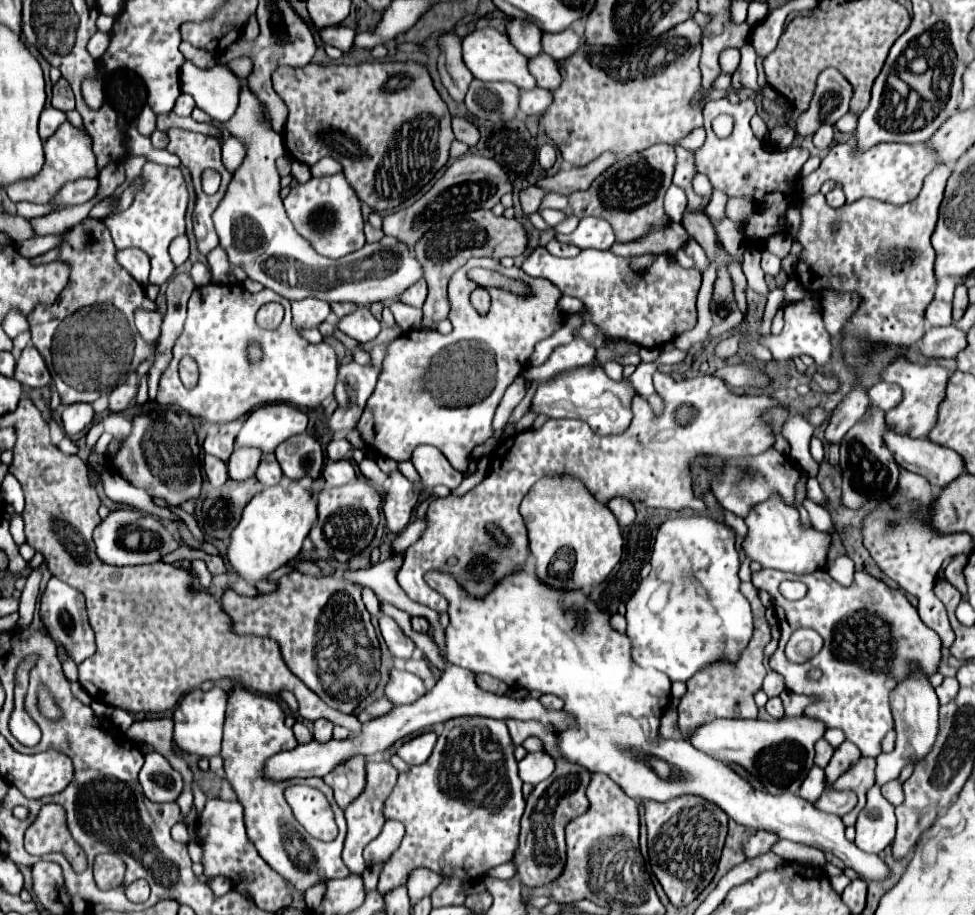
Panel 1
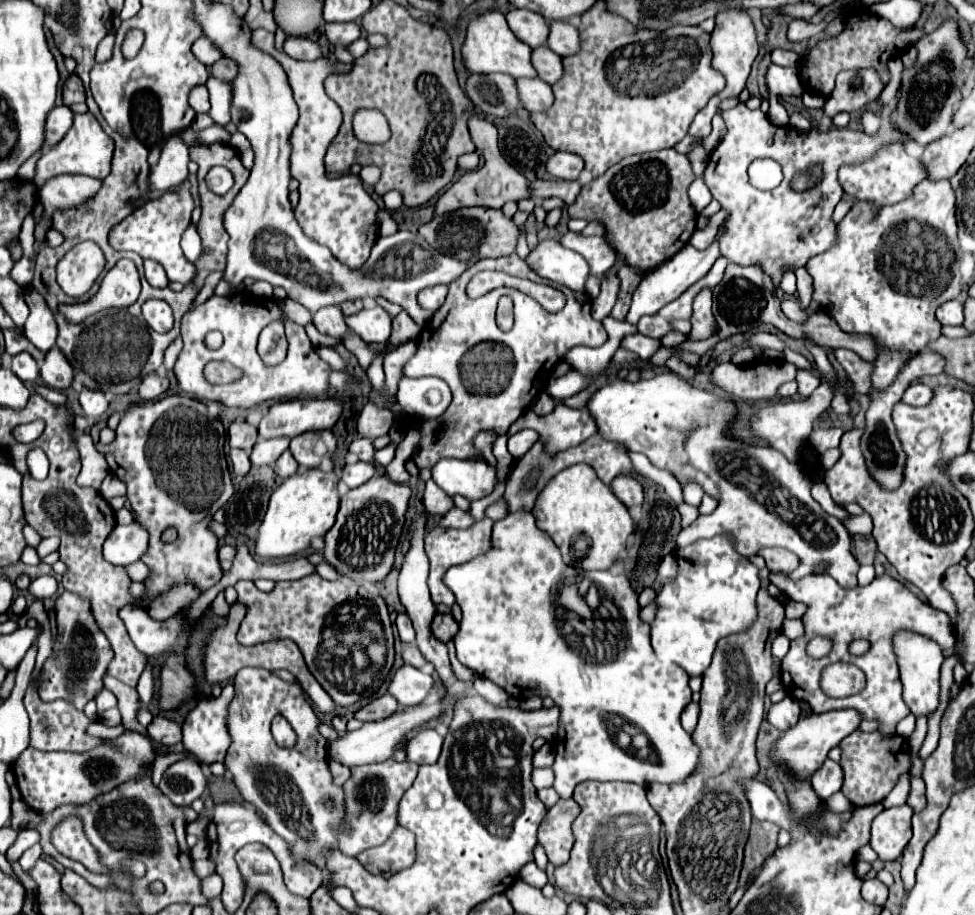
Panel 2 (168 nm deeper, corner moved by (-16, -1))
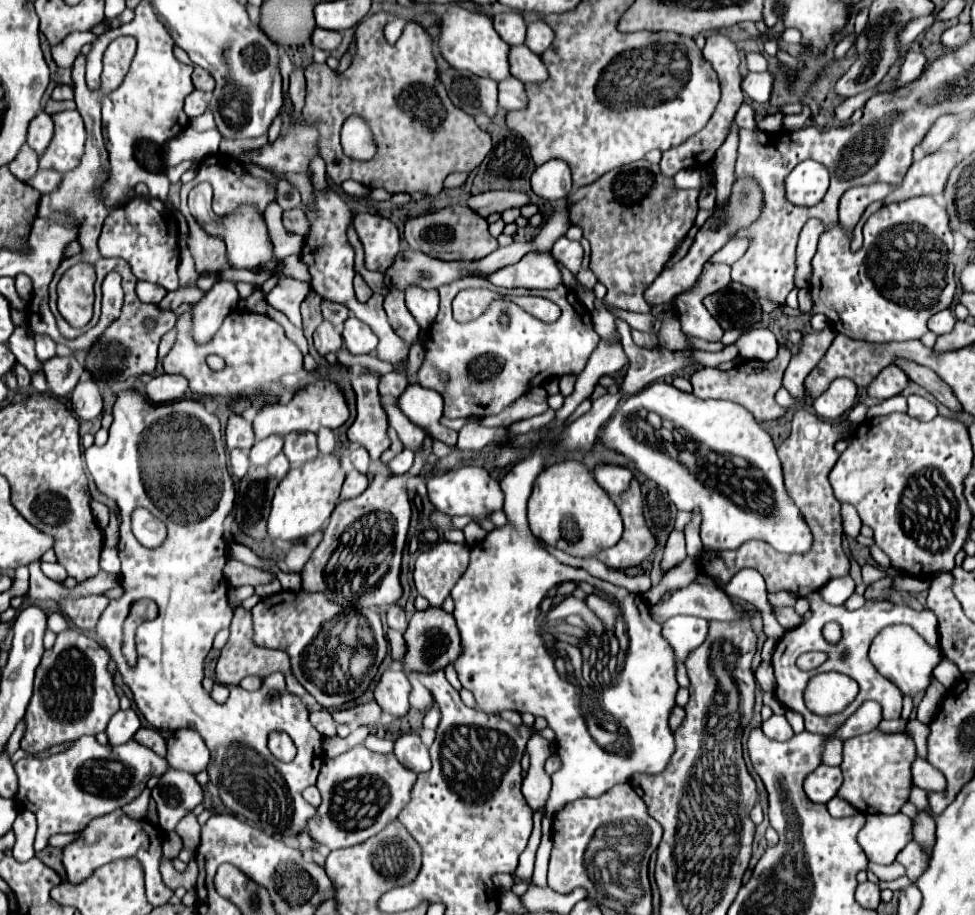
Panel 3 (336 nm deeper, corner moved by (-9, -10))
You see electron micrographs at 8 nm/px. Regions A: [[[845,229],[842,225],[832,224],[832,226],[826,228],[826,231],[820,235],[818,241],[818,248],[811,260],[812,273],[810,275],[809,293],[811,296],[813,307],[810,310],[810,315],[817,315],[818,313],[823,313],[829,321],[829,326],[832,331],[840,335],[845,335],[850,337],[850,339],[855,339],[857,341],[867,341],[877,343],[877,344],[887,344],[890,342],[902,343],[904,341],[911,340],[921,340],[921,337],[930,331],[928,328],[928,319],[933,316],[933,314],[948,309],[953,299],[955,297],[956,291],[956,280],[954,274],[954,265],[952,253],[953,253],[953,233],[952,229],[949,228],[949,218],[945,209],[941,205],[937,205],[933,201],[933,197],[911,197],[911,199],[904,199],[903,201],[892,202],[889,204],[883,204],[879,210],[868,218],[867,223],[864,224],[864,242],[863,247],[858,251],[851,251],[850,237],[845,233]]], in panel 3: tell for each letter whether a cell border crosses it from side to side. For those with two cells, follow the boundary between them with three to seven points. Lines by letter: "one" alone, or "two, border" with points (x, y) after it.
A: one

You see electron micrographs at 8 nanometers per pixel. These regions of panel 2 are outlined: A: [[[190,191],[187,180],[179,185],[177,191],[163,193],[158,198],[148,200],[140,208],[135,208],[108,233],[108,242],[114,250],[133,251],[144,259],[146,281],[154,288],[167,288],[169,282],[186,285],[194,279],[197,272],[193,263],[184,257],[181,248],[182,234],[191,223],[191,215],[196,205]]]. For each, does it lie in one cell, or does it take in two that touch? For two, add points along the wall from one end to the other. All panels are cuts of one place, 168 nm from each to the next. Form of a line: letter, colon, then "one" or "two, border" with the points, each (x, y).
A: two, border (144, 259), (151, 258), (157, 261), (163, 268), (165, 276), (169, 281)

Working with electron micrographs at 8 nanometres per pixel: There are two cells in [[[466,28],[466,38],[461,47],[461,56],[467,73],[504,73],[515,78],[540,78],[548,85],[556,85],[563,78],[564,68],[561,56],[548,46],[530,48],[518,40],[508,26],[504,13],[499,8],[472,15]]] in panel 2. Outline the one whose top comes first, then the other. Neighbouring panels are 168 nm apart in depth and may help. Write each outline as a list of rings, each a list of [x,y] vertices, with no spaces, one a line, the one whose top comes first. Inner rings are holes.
[[[499,8],[472,15],[466,28],[466,38],[461,47],[461,56],[467,73],[504,73],[515,78],[537,78],[535,67],[531,64],[532,48],[518,40],[508,26],[504,13]]]
[[[538,46],[531,52],[531,64],[535,67],[538,78],[548,85],[556,85],[563,78],[564,68],[561,56],[558,56],[548,46]]]

